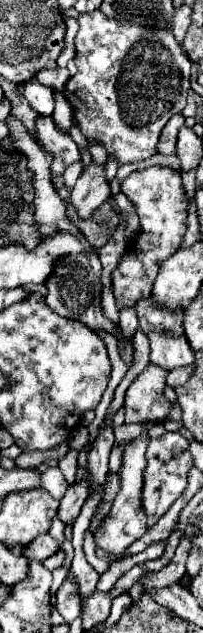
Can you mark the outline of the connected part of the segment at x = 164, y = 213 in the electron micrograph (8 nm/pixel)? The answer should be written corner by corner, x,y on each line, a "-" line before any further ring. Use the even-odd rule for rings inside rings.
153,165
141,171
133,171
121,183
121,191
135,203
143,233
123,253
119,267
113,271
113,293
119,309
133,307
139,299
151,295
151,287
159,273
161,261
165,261
165,257
171,257
179,249
187,219
187,201
183,195
181,173
171,167

